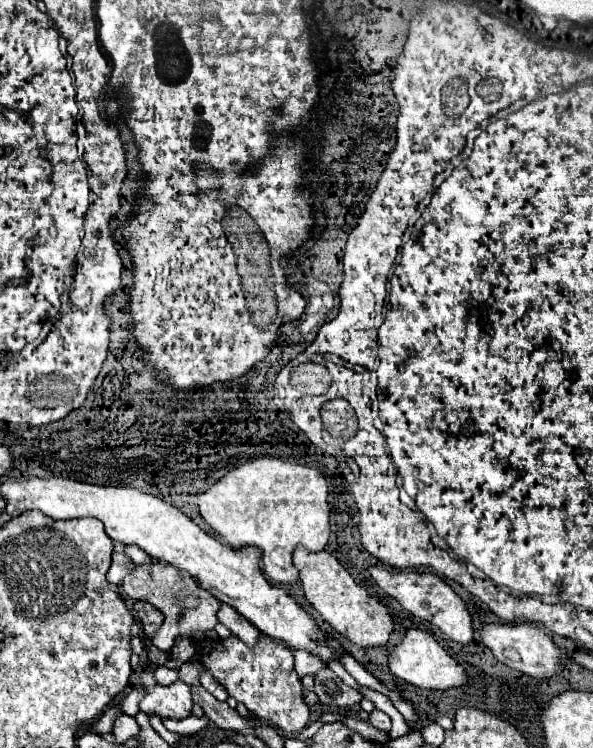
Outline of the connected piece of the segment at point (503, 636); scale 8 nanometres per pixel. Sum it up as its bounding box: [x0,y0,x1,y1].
[480,624,564,678]

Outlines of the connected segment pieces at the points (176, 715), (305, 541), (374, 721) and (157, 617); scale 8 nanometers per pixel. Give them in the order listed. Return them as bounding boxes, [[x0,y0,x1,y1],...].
[[140,672,192,720],[198,458,330,584],[368,710,390,732],[134,602,164,638]]

